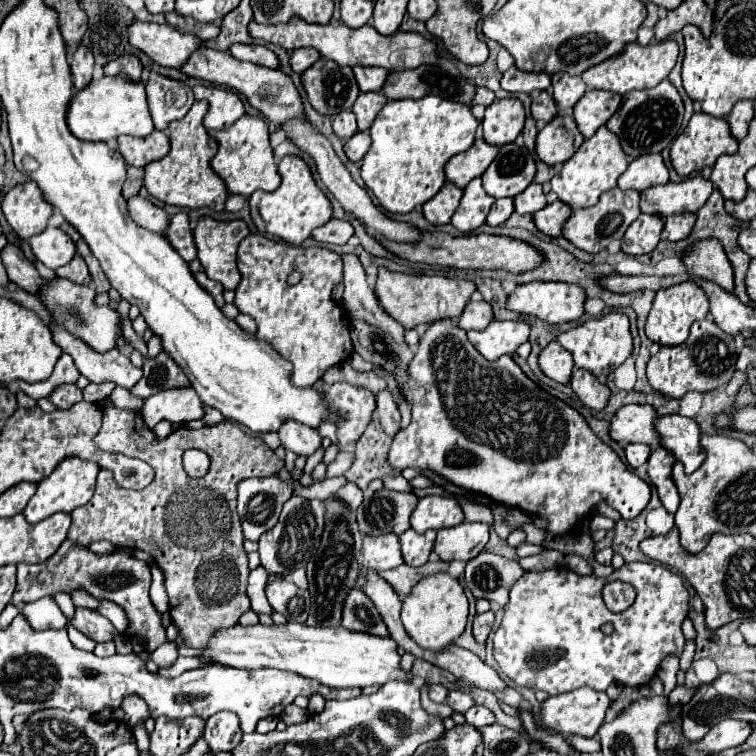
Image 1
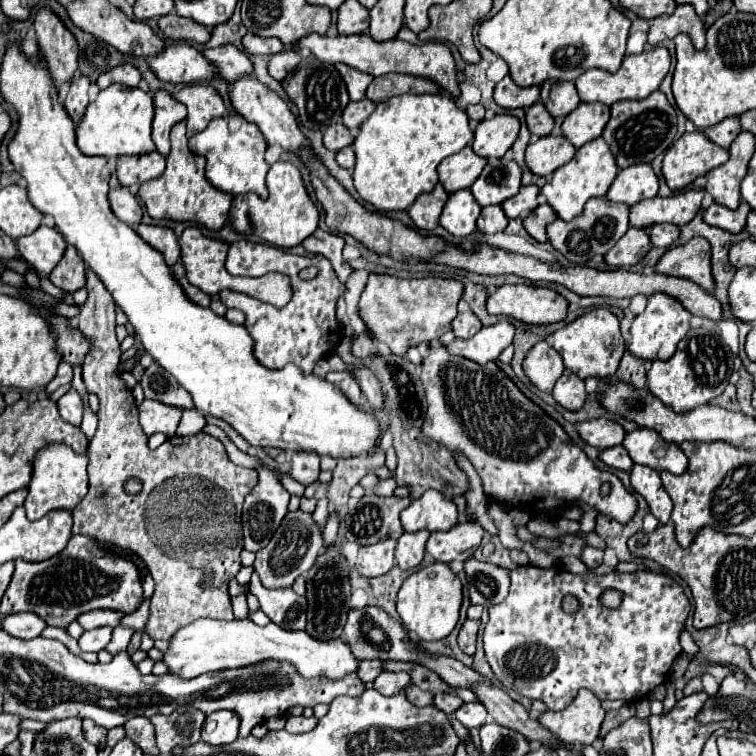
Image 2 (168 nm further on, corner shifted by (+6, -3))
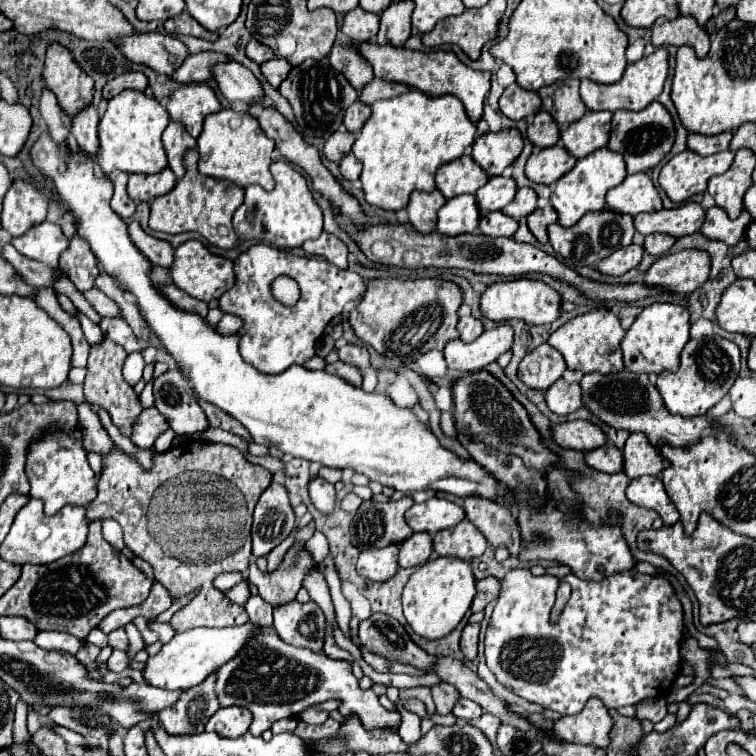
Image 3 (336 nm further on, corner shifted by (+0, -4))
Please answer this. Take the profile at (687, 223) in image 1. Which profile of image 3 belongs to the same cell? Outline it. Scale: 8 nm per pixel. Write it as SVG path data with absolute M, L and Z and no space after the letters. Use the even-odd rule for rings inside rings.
M649 234L649 236L645 236L645 242L643 242L643 246L645 246L645 250L649 252L649 254L655 254L655 256L663 256L671 246L675 244L675 238L673 236L667 236L667 234Z

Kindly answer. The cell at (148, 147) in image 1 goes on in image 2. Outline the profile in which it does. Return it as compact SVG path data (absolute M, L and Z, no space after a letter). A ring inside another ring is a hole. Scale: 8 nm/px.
M159 153L153 155L143 155L141 159L119 159L117 161L117 177L119 183L125 187L131 185L141 185L145 181L157 179L165 171L165 157Z

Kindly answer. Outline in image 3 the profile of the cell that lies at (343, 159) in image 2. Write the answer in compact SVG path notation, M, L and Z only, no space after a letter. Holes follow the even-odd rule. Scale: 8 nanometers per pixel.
M347 154L347 156L339 162L339 168L341 168L343 178L347 178L347 180L357 180L359 174L361 174L361 164L359 164L359 160L355 158L355 154Z

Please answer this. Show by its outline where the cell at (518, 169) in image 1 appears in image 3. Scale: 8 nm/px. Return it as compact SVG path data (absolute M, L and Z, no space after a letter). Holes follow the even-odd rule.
M491 176L485 186L475 192L477 204L483 212L495 212L507 206L517 194L517 182L505 176Z

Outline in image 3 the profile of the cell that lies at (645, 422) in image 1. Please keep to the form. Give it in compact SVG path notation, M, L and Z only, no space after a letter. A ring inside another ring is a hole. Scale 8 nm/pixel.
M575 420L565 424L555 424L553 438L563 448L573 448L579 452L591 452L607 444L607 434L589 420Z

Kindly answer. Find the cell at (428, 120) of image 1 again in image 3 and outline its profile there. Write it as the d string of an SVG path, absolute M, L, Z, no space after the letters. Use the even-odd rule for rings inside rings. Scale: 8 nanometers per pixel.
M409 90L397 98L391 100L379 100L373 106L371 118L365 122L365 126L359 132L359 138L353 144L353 154L363 162L361 170L361 182L365 200L377 208L383 210L401 210L407 208L409 196L415 190L435 190L435 172L445 162L451 162L459 156L463 156L465 148L475 142L477 128L465 114L463 104L451 96L429 96L421 90Z

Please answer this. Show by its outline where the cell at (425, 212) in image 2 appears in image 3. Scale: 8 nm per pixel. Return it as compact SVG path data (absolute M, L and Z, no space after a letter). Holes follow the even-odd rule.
M439 190L433 192L413 192L407 214L409 222L419 232L433 232L437 228L437 210L445 204L445 196Z

